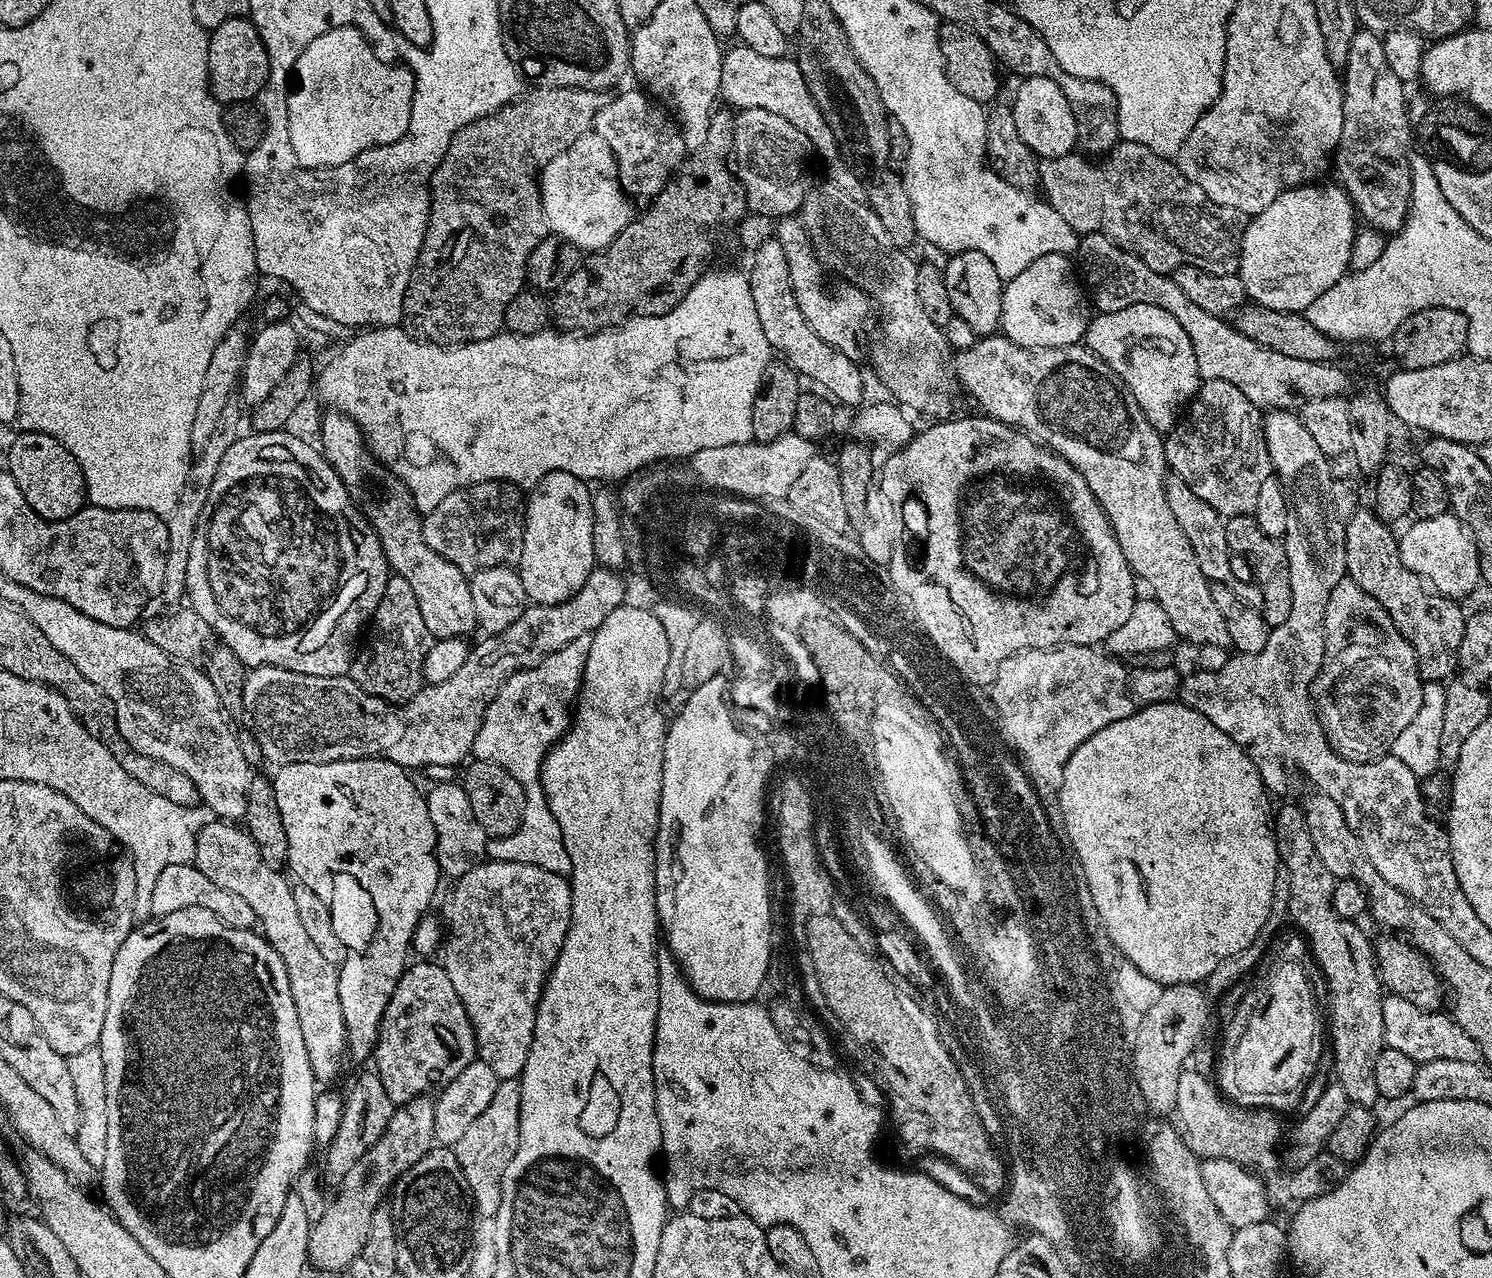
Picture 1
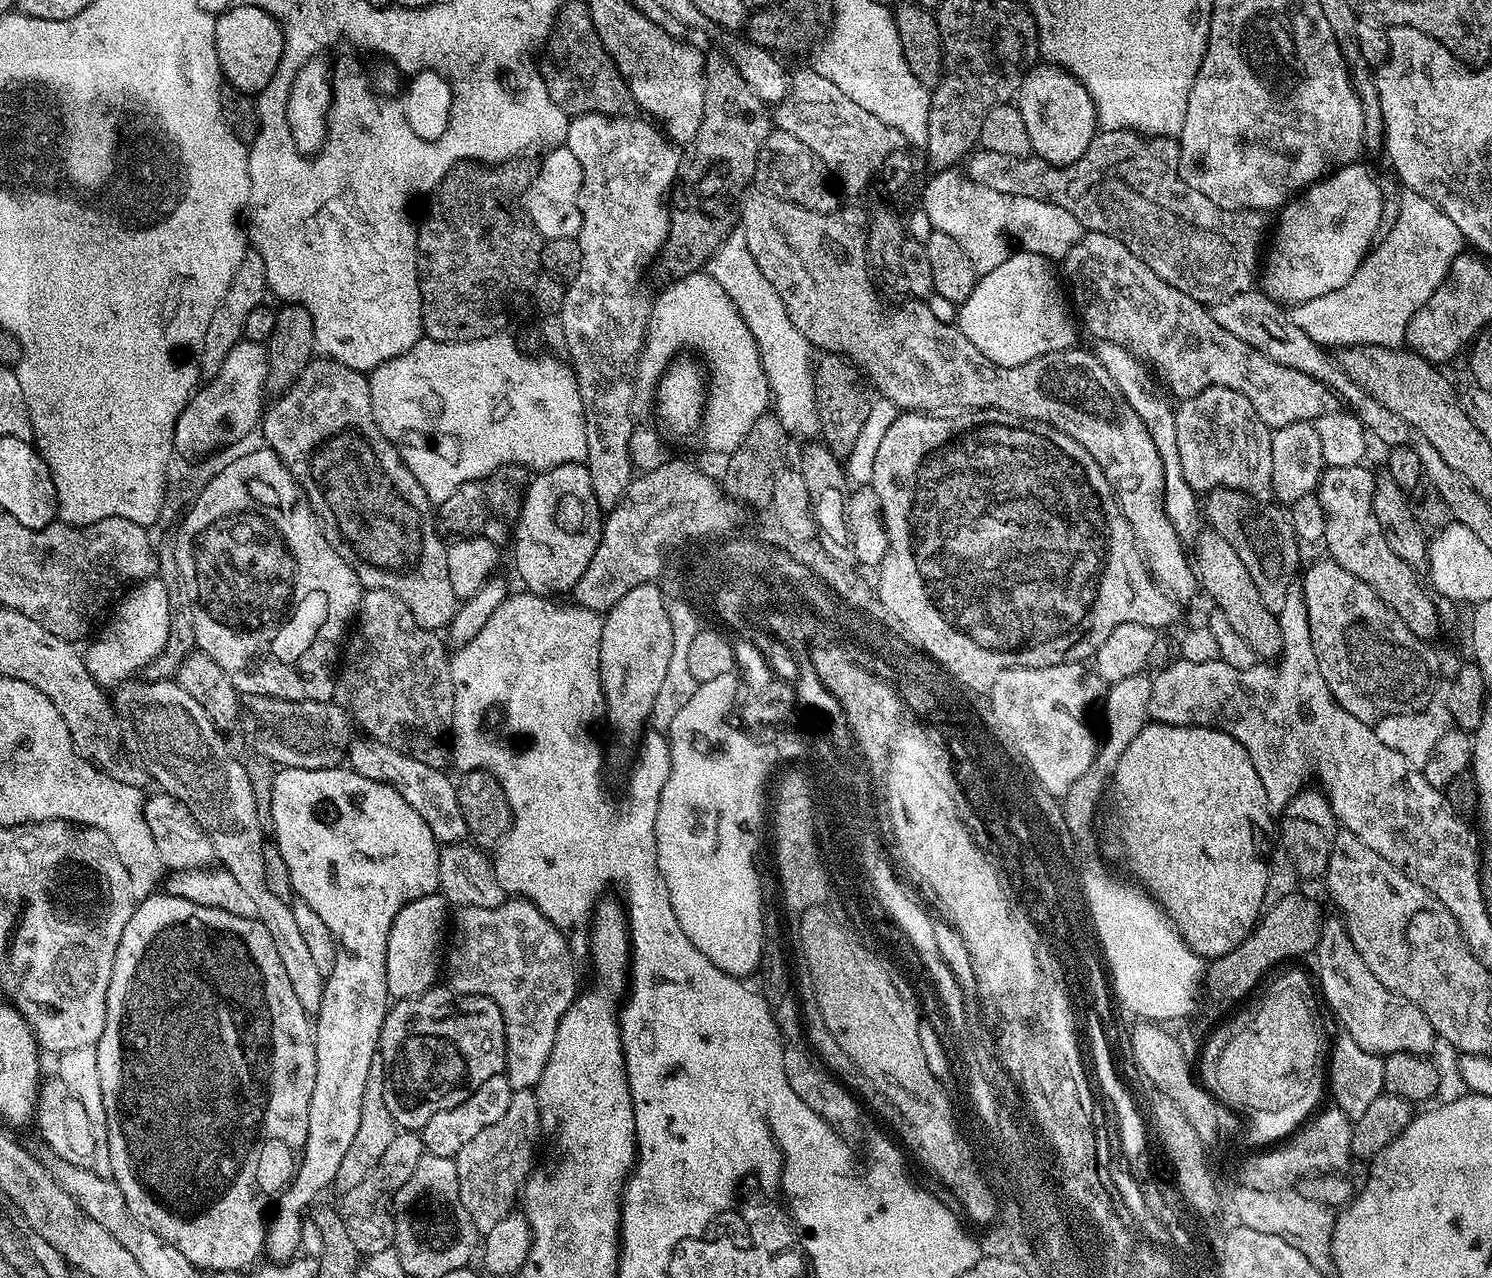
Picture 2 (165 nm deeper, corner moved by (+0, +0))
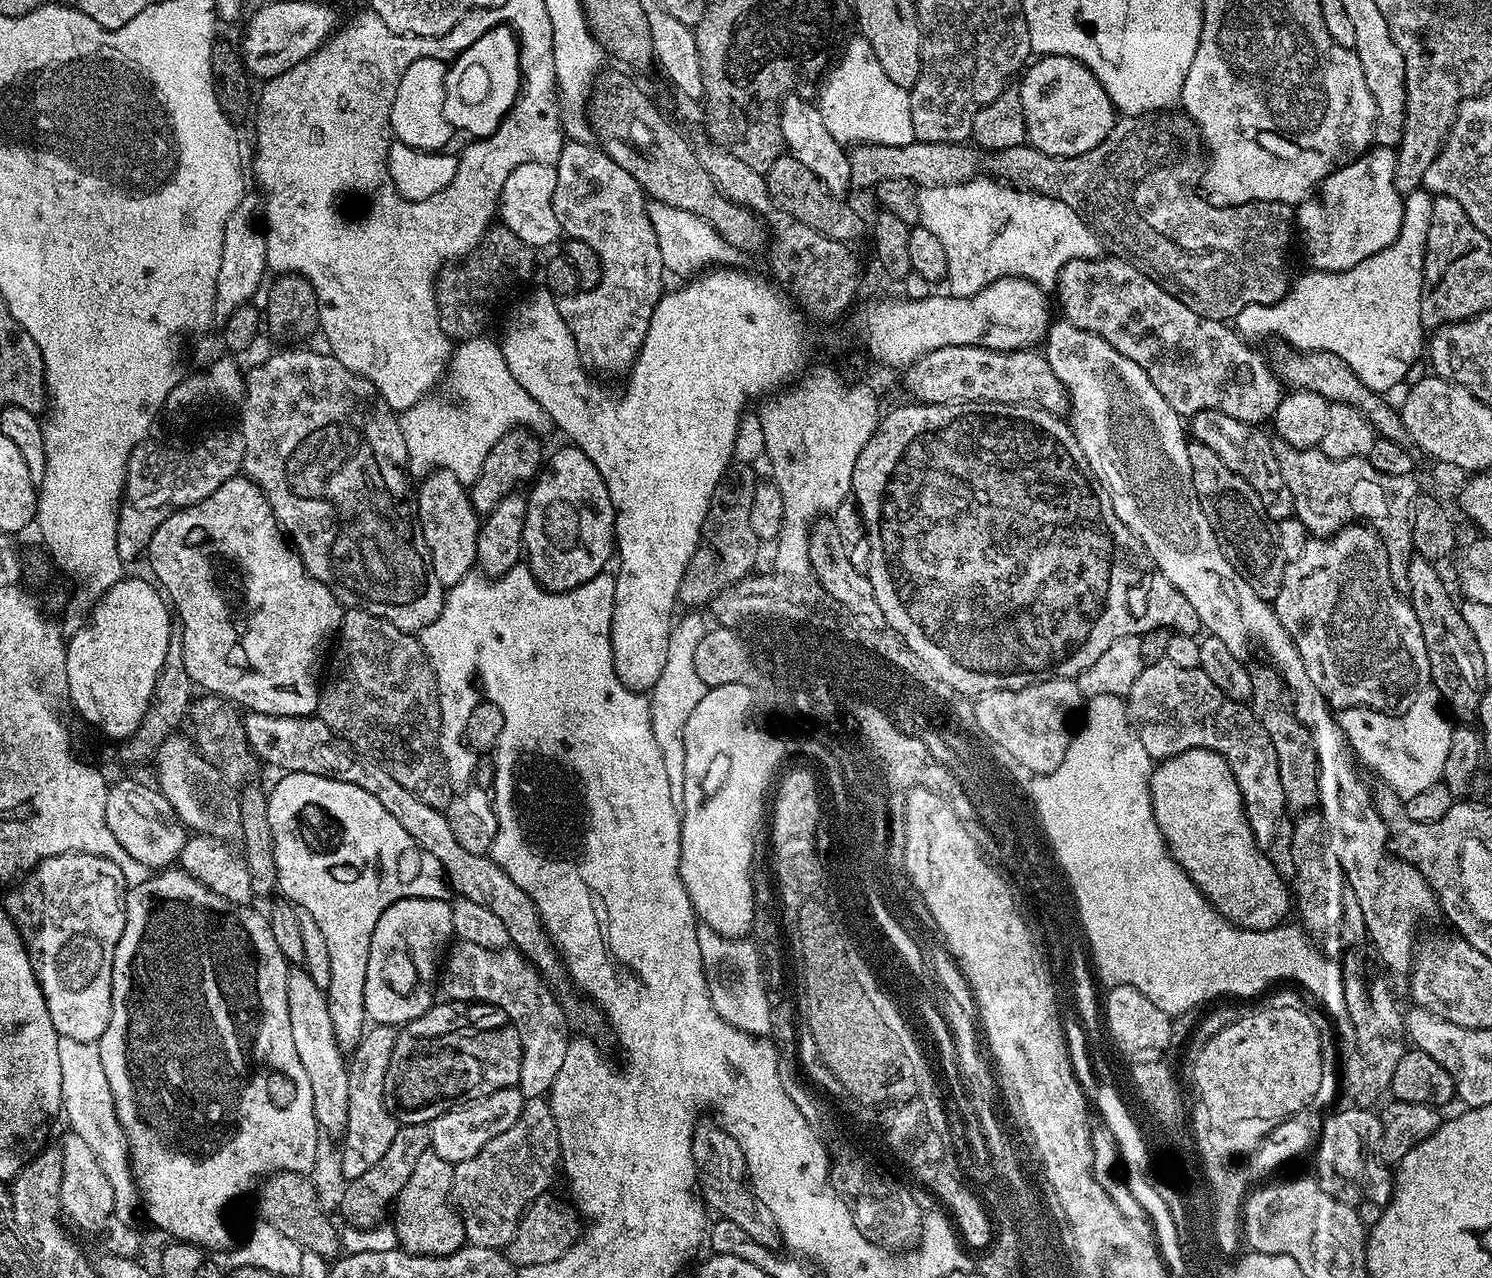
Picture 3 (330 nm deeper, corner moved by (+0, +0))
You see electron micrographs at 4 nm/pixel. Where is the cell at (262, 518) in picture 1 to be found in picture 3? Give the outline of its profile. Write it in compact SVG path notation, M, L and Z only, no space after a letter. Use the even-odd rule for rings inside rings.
M243 474L231 476L229 480L222 482L222 486L218 486L218 490L214 490L214 494L210 494L210 498L202 498L202 502L191 504L170 514L170 518L166 518L166 522L162 522L158 530L154 530L154 538L150 538L148 543L147 560L152 567L151 575L155 583L162 589L163 595L167 597L174 609L178 630L182 634L182 662L186 666L186 674L190 674L193 685L197 689L213 696L221 696L224 700L248 712L261 712L271 716L310 716L315 713L321 690L318 680L316 684L316 663L320 660L320 651L323 650L324 643L328 639L331 641L337 635L345 609L325 584L318 582L304 569L300 555L296 553L296 549L286 539L280 525L276 523L272 507L268 505L268 499L254 481Z

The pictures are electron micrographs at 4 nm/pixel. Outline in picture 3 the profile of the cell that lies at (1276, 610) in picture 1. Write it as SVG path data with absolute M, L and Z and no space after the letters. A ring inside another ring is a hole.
M1189 443L1190 474L1194 478L1194 494L1202 506L1202 514L1210 522L1220 543L1220 549L1242 578L1258 594L1258 598L1275 601L1278 590L1282 590L1282 578L1286 561L1276 541L1274 522L1266 514L1258 494L1237 472L1230 470L1210 446Z

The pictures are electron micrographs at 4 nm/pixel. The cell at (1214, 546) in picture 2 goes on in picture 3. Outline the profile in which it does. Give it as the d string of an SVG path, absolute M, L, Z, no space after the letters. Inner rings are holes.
M1265 666L1265 668L1255 669L1252 672L1252 699L1250 707L1252 713L1256 715L1256 721L1263 726L1268 737L1272 739L1274 754L1278 762L1280 789L1284 791L1285 805L1289 809L1292 807L1293 813L1296 814L1303 814L1315 809L1320 802L1320 795L1318 794L1318 754L1314 750L1314 740L1310 738L1310 732L1306 730L1306 726L1302 726L1302 722L1296 716L1292 691L1284 685L1284 679L1280 677L1279 672L1275 668Z

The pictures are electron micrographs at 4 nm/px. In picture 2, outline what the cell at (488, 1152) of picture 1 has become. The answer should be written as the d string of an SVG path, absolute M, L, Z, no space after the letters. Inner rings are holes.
M517 1088L510 1098L510 1107L506 1114L498 1118L486 1130L480 1131L476 1137L470 1138L462 1150L455 1156L456 1173L458 1174L461 1202L469 1214L477 1233L485 1234L491 1230L499 1217L507 1215L513 1209L512 1202L517 1201L528 1175L532 1173L536 1160L536 1143L542 1140L540 1130L540 1115L538 1114L538 1098L531 1088Z

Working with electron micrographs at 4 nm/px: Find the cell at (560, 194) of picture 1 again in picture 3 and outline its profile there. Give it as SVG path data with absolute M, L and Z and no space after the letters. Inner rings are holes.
M522 162L518 170L510 170L510 178L506 178L506 186L500 191L498 220L503 227L522 238L533 250L548 248L562 233L551 203L554 199L556 169L551 164L542 162Z

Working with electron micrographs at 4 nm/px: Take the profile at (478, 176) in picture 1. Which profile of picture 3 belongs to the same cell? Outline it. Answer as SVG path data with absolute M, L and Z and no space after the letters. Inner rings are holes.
M492 226L469 256L441 268L436 278L436 309L438 322L449 341L463 342L481 335L492 316L496 299L507 288L531 278L536 268L536 256L531 246L516 234L510 234L508 228Z

